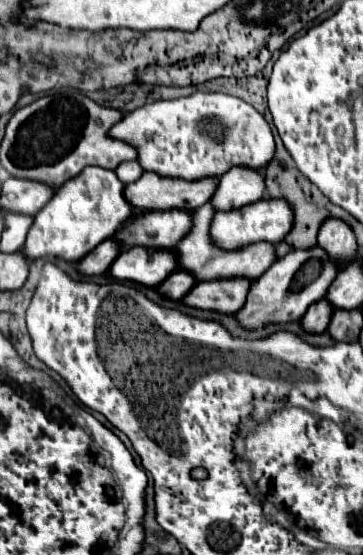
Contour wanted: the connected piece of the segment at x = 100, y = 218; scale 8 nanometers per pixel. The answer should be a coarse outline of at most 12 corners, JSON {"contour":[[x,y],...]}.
{"contour":[[88,166],[34,216],[24,254],[80,262],[132,216]]}

